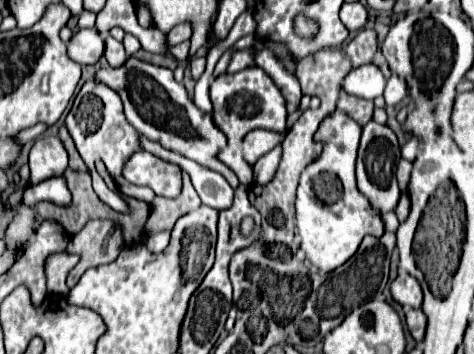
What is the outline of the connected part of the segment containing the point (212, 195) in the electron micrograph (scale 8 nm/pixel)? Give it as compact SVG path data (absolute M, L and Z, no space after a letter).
M162 148L160 158L164 158L166 162L178 164L182 170L186 170L190 174L192 184L204 204L208 204L216 210L224 210L224 208L232 206L234 188L224 180L224 176L220 176L218 172L212 172L212 170L176 154L176 152L168 152L166 148Z

